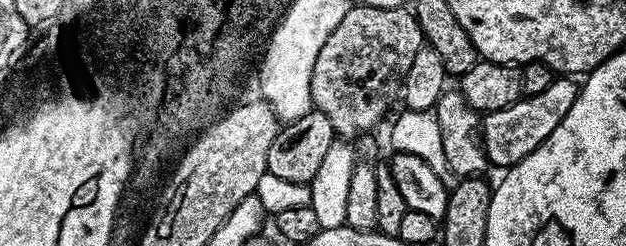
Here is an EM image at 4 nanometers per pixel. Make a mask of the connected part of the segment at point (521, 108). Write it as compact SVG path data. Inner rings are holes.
M558 76L548 88L544 88L544 92L540 92L540 96L523 96L508 108L485 115L480 122L480 141L489 165L509 168L524 160L524 156L532 153L553 132L556 124L568 116L568 108L572 108L579 89L579 83L573 77Z

